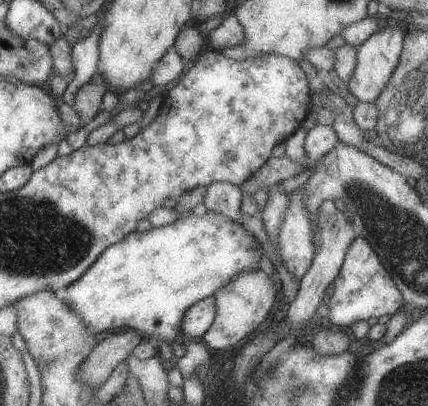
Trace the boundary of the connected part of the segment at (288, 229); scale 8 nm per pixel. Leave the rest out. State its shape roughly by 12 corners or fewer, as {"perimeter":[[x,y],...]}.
{"perimeter":[[302,191],[287,195],[278,249],[300,279],[312,261],[312,225]]}

